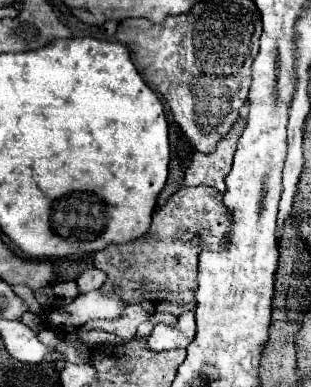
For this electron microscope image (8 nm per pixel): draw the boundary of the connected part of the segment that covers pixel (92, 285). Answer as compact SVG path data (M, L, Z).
M89 268L85 270L79 278L77 278L77 286L81 292L91 292L91 290L99 290L105 282L105 274L97 268Z

